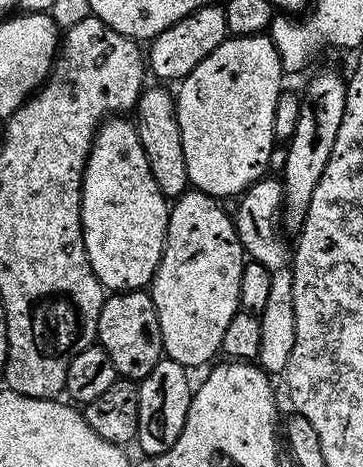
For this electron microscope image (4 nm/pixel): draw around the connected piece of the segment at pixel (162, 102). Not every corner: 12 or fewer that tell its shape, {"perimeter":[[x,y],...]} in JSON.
{"perimeter":[[173,93],[136,107],[152,180],[167,200],[191,189]]}

